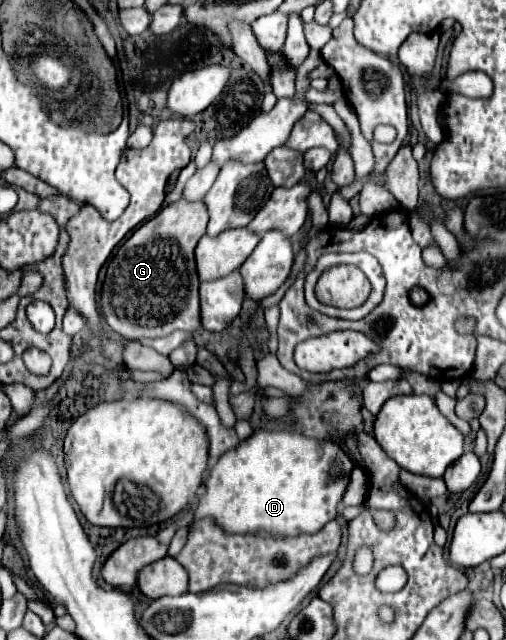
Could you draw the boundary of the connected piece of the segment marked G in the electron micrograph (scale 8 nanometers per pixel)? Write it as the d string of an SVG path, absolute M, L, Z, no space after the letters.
M179 198L177 202L165 206L161 212L157 212L151 220L141 224L129 240L117 250L113 260L107 266L107 278L101 292L101 308L105 322L123 338L141 340L141 338L155 338L155 340L141 340L141 344L155 348L159 354L169 356L177 346L191 340L193 334L187 332L199 332L201 330L201 306L199 306L199 274L195 268L195 246L199 238L205 234L209 222L207 204L203 200L189 202L185 198Z

